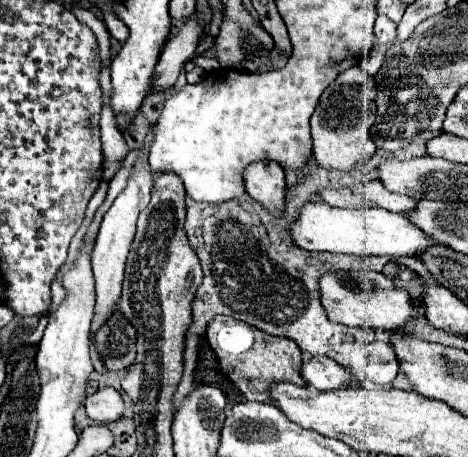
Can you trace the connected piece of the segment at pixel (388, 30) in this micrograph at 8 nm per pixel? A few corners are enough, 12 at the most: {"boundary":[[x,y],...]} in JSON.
{"boundary":[[377,16],[375,44],[395,42],[395,22]]}

